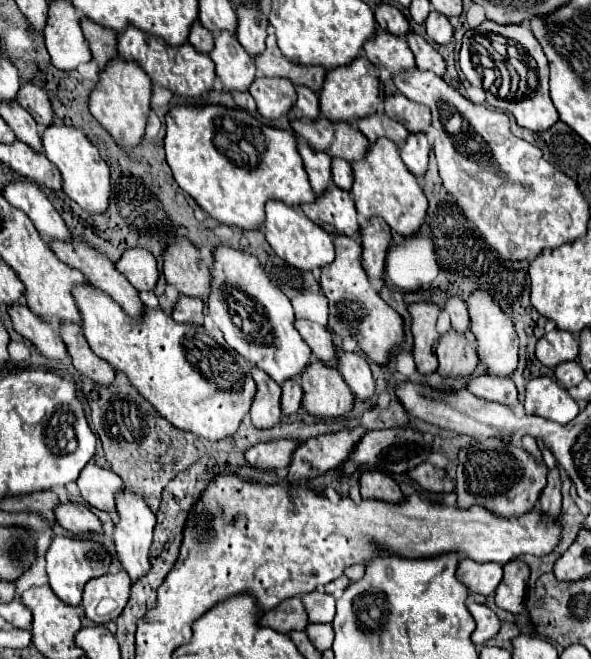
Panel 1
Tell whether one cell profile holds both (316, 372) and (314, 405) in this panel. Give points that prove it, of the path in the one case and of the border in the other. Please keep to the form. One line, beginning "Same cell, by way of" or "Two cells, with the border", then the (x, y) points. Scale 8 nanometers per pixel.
Same cell, by way of (323, 389)

